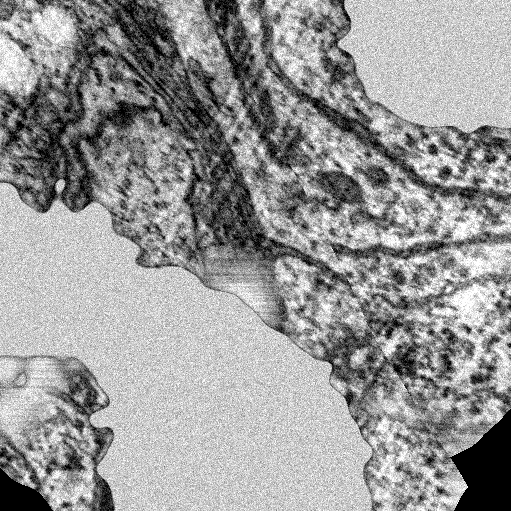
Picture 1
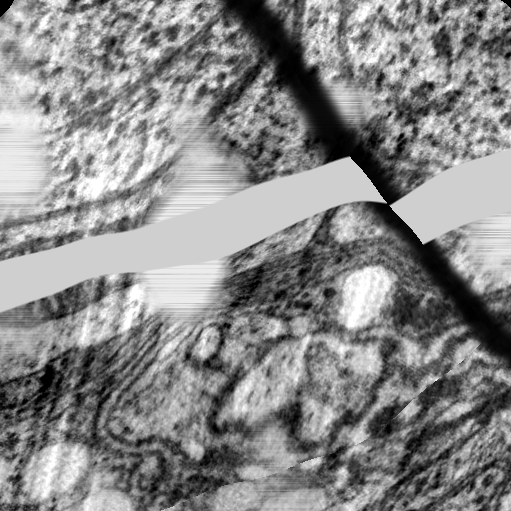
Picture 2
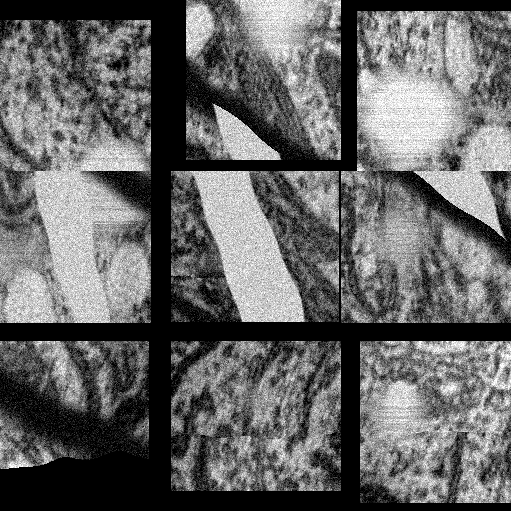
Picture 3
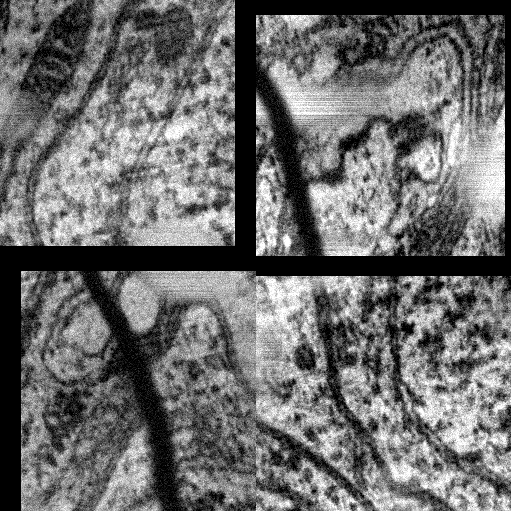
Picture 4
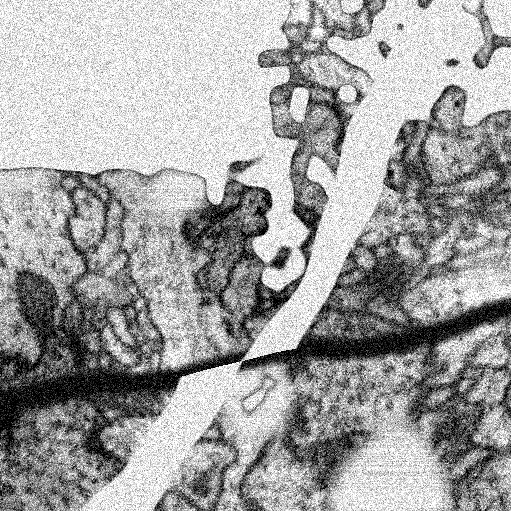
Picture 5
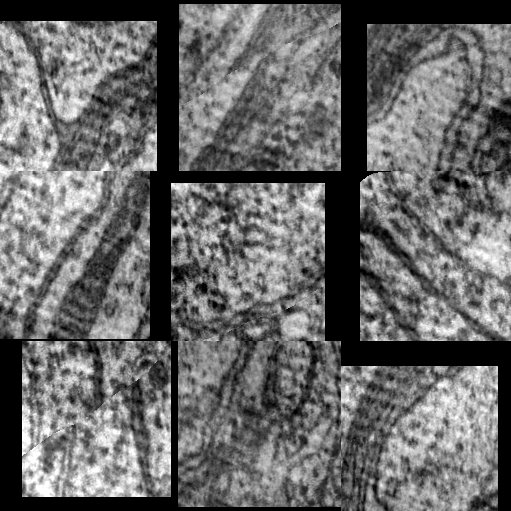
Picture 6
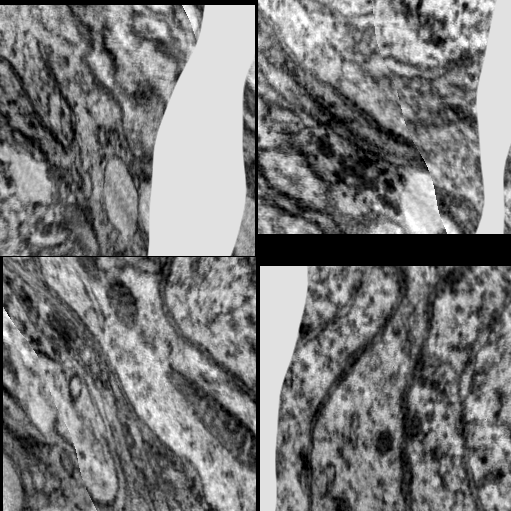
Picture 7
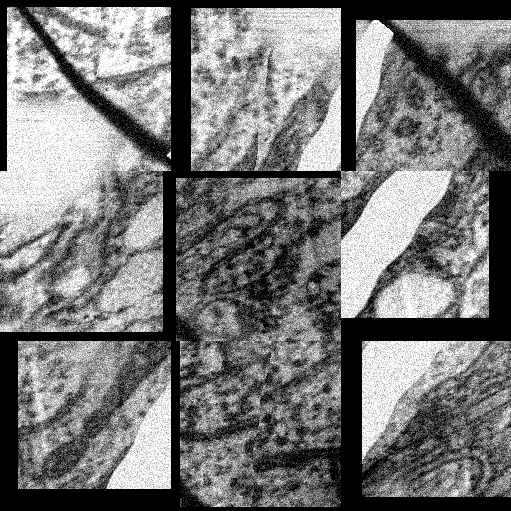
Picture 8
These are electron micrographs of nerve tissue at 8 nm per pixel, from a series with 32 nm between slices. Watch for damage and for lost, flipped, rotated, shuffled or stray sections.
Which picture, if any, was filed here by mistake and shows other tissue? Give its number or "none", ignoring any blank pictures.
5

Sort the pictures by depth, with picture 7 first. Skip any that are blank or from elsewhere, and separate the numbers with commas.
7, 8, 2, 4, 3, 1, 6

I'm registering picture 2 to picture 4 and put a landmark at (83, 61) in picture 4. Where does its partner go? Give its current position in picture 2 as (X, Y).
(29, 239)

